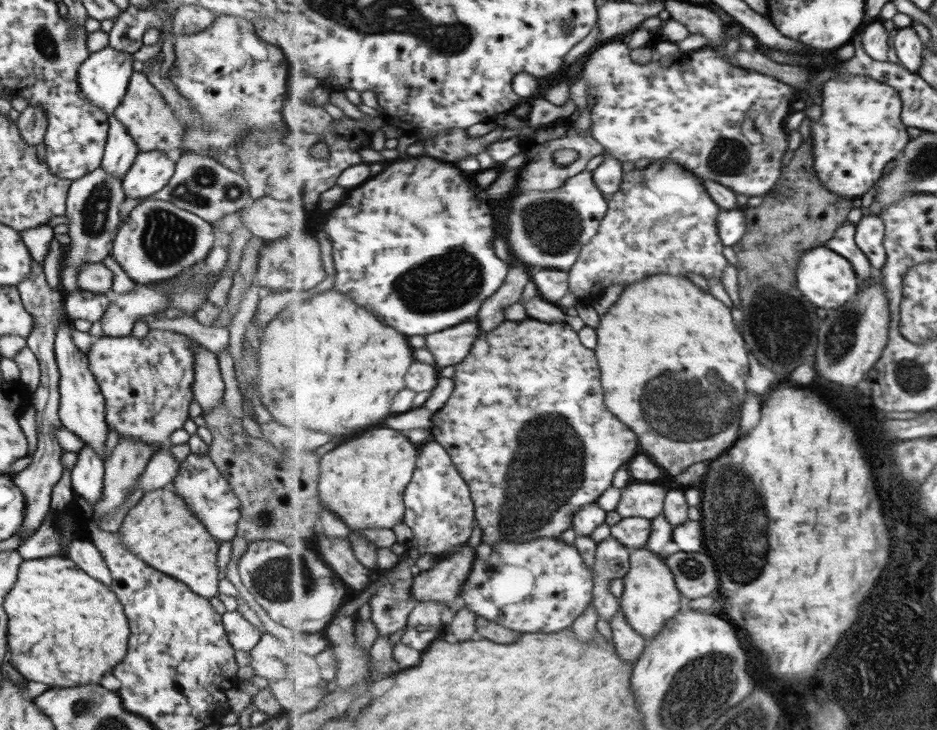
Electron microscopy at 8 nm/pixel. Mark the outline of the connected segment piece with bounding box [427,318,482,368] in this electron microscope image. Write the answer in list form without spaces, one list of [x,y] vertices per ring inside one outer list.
[[[478,319],[461,324],[427,336],[427,346],[434,354],[436,366],[445,368],[463,362],[471,352],[476,338],[482,332]]]

